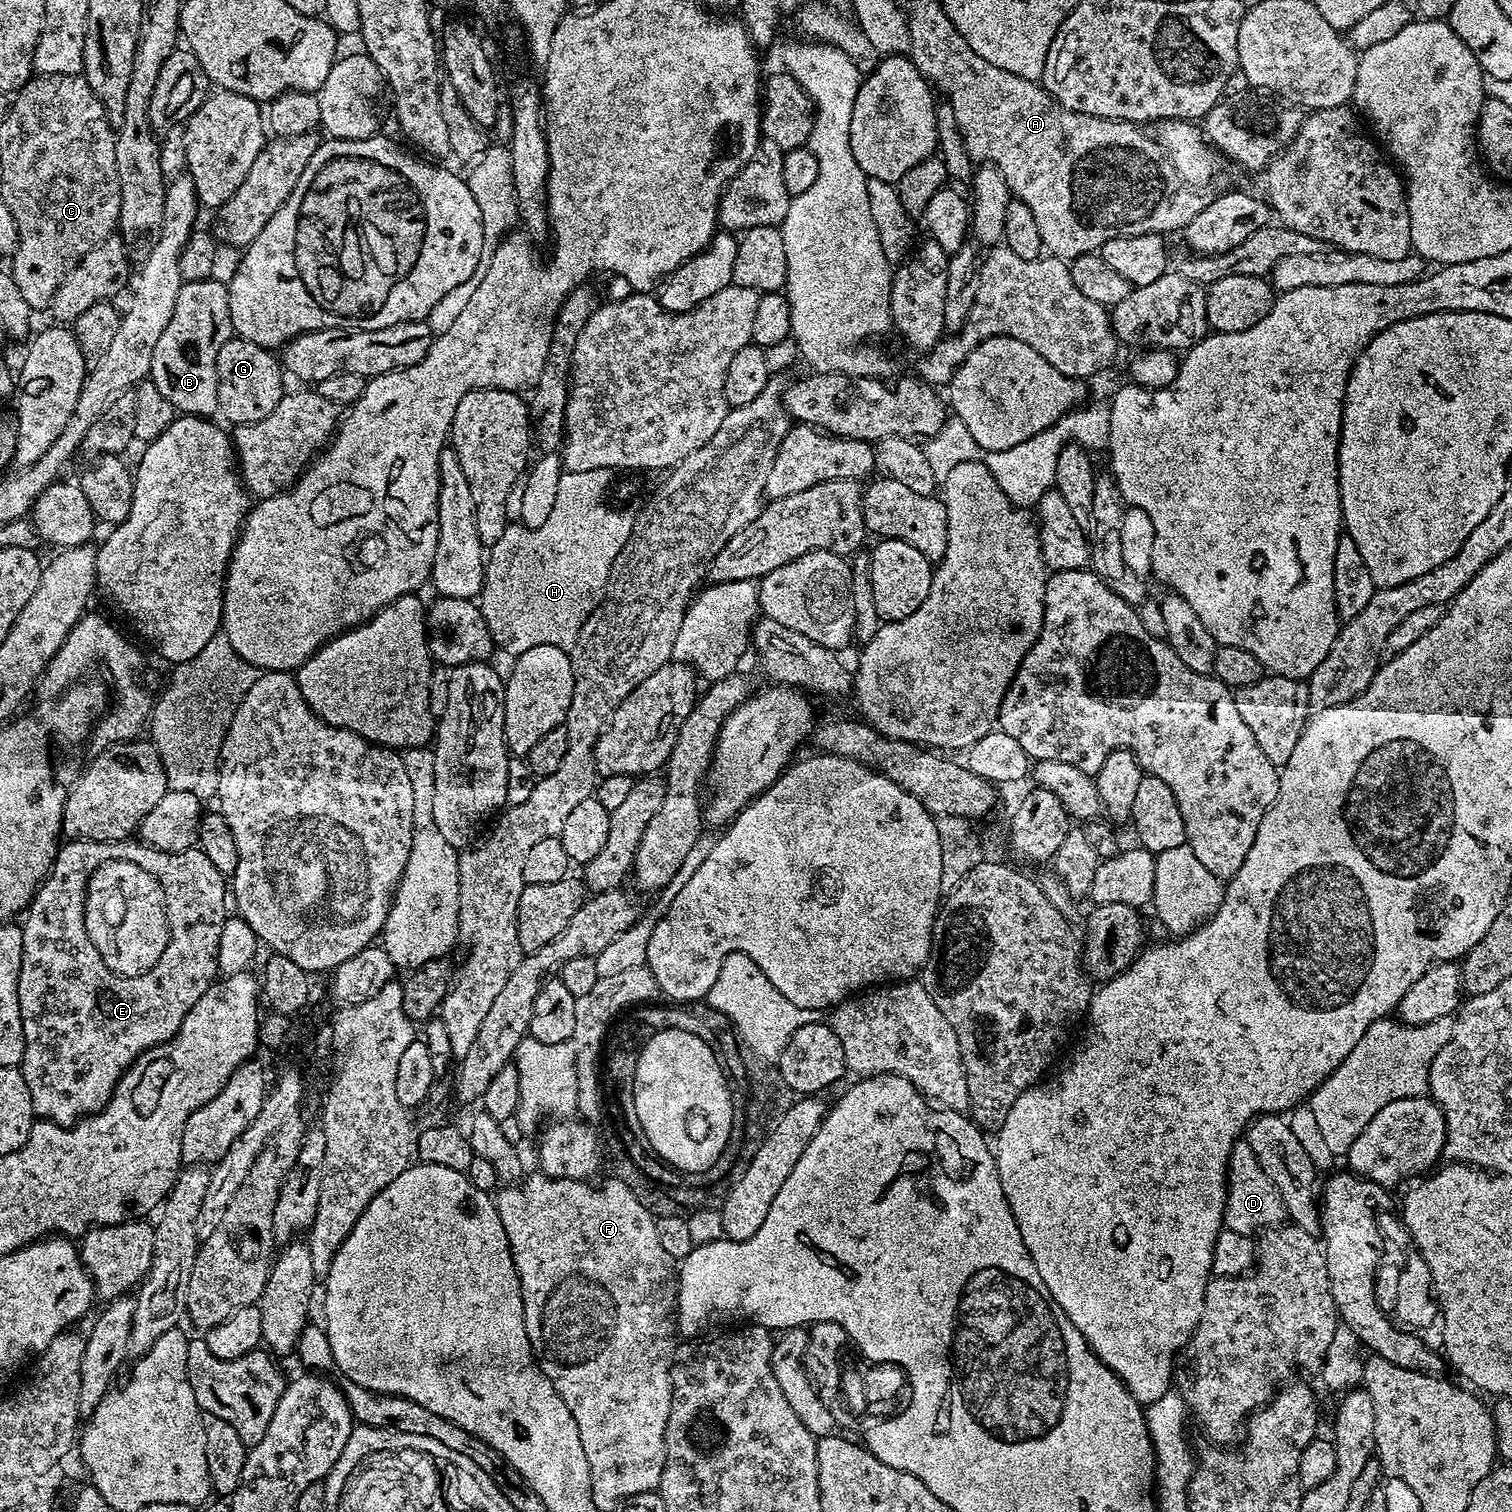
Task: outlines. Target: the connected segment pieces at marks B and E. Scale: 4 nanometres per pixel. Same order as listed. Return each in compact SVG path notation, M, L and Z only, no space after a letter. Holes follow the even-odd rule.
M219 278L185 282L178 290L178 302L174 302L174 314L170 317L170 323L166 325L166 330L162 330L158 346L154 346L150 373L154 386L158 386L160 393L175 406L177 413L205 418L215 417L219 413L218 350L222 350L224 343L232 339L233 335L227 283Z
M129 838L127 840L68 840L61 843L60 849L56 852L56 857L52 863L52 868L48 876L36 889L34 898L28 903L26 911L22 916L22 970L18 974L18 1006L22 1014L22 1030L24 1031L24 1057L18 1065L20 1073L26 1078L26 1090L30 1090L30 1102L33 1113L41 1120L53 1120L55 1124L71 1126L83 1120L86 1116L92 1116L95 1112L100 1112L108 1105L108 1100L112 1097L112 1091L116 1089L116 1083L122 1078L124 1071L130 1067L141 1054L150 1050L154 1046L164 1044L182 1026L190 1006L206 994L206 990L217 979L220 971L218 964L218 944L222 937L222 926L230 915L230 892L226 887L226 877L217 870L210 858L202 854L199 846L193 846L181 852L164 852L161 848L154 848L151 844L145 844L139 838ZM115 860L125 860L136 863L143 870L158 880L165 892L165 910L168 915L169 941L162 951L162 956L150 970L138 977L120 977L114 974L103 964L99 957L98 950L94 948L93 942L87 938L84 929L84 901L87 898L87 884L92 872L98 870L104 863Z

